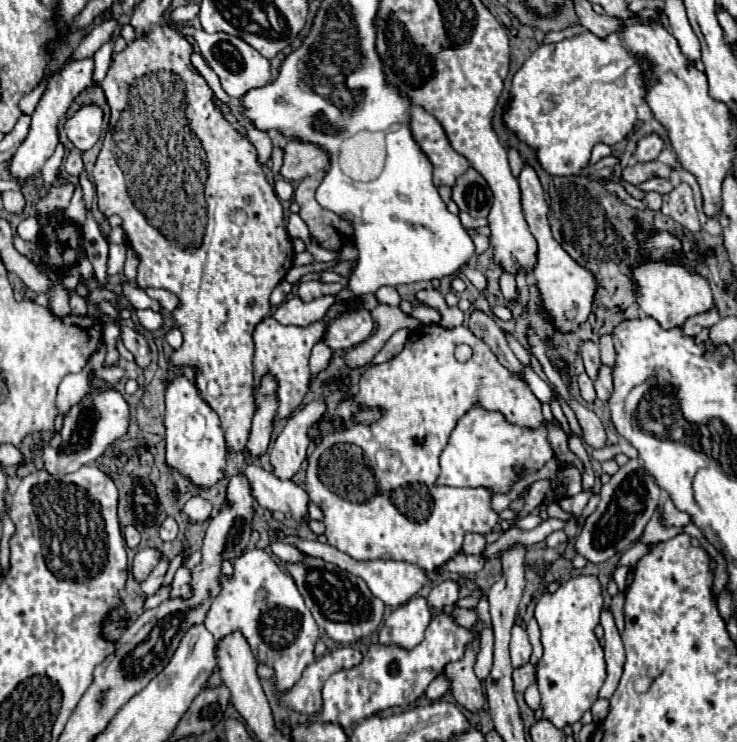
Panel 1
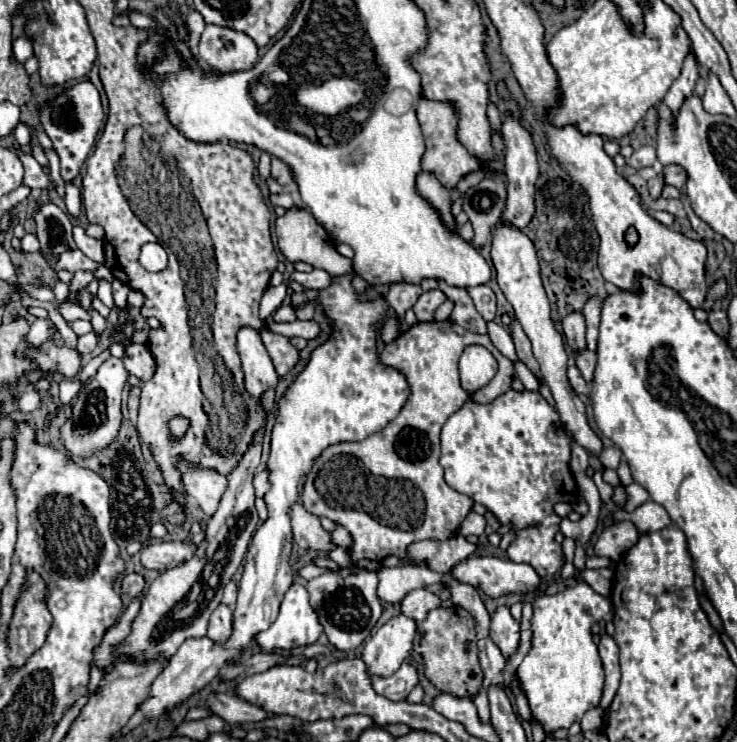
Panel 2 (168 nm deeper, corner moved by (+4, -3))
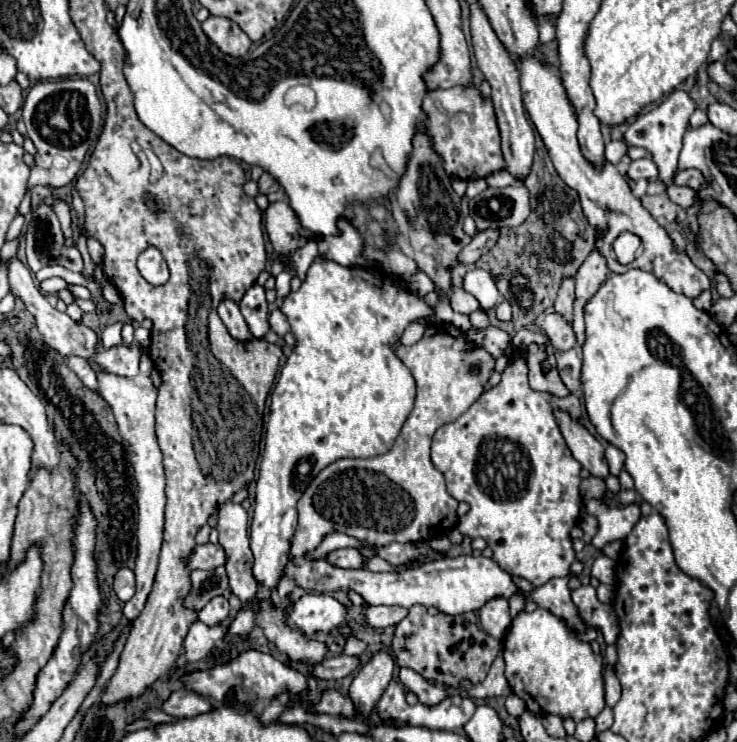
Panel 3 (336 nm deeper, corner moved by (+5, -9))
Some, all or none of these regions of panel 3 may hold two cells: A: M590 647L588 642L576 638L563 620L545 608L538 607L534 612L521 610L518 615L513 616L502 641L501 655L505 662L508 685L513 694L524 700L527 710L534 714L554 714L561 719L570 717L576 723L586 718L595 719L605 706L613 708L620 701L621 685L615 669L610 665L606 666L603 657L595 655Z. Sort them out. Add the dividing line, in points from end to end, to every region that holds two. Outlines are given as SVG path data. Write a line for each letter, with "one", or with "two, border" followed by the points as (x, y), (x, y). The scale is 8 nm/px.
A: two, border (605, 665), (602, 671), (605, 705)

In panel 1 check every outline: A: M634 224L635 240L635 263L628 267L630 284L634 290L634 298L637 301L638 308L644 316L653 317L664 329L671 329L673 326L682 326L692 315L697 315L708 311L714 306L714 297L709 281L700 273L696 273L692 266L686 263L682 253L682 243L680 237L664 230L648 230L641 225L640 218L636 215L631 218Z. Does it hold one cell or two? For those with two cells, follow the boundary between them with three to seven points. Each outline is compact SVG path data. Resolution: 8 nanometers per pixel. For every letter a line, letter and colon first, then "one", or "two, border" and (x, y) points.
A: one

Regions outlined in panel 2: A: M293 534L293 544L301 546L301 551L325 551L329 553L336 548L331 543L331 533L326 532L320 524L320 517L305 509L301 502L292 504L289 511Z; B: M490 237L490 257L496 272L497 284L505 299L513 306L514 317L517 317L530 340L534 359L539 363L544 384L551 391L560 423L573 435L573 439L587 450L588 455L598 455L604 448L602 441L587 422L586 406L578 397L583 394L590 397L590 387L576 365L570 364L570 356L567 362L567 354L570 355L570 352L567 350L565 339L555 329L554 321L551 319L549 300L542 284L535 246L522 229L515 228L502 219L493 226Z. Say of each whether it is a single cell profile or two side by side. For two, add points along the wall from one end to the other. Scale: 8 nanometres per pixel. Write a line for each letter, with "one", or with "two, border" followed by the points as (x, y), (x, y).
A: one
B: two, border (569, 363), (565, 369), (565, 374), (577, 395)

